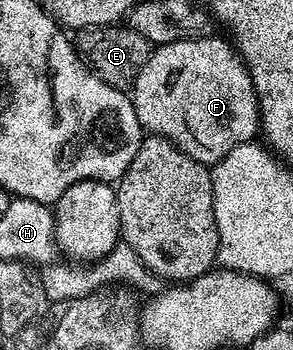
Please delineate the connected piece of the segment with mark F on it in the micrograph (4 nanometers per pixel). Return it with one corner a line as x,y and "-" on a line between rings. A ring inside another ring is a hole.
205,36
178,40
174,44
157,46
149,53
138,80
131,88
130,97
140,127
148,134
170,140
179,150
209,168
221,162
228,152
253,141
261,133
260,105
256,89
244,59
231,41

